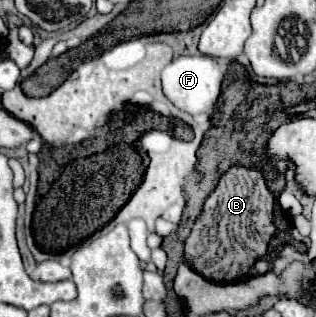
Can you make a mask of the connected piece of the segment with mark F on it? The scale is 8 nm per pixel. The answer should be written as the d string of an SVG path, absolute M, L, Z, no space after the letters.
M202 54L180 56L162 70L162 92L178 110L194 116L202 112L210 112L214 108L220 96L222 78L224 78L224 72L214 58L202 56Z

